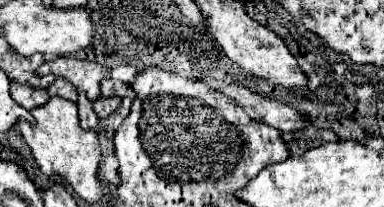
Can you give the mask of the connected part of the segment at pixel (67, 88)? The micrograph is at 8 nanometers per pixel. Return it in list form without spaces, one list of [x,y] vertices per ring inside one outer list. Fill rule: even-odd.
[[[58,78],[52,86],[48,86],[46,92],[50,96],[60,96],[60,98],[66,98],[70,102],[76,102],[76,98],[78,98],[78,90],[70,82],[66,82],[64,78]]]

